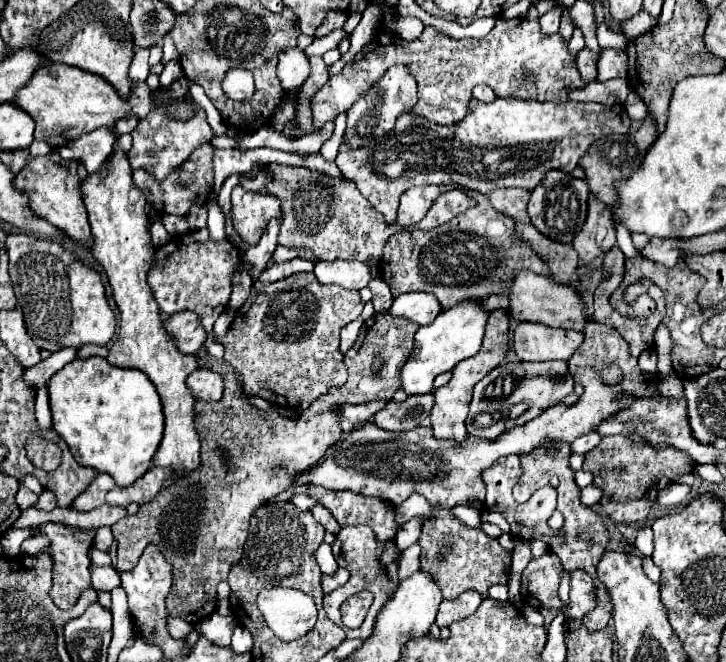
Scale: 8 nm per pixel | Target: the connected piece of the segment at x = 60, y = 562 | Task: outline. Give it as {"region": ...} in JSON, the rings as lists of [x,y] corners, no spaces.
{"region":[[[46,522],[38,528],[34,528],[32,532],[34,536],[38,534],[46,534],[48,540],[50,540],[50,548],[44,550],[50,558],[52,558],[52,590],[50,590],[50,596],[52,600],[56,602],[58,608],[62,610],[70,610],[76,600],[80,598],[80,594],[88,588],[92,588],[92,582],[90,582],[90,558],[88,558],[88,552],[94,544],[94,536],[96,536],[96,530],[94,528],[88,528],[88,530],[76,530],[76,528],[70,528],[66,524],[54,524],[54,522]]]}

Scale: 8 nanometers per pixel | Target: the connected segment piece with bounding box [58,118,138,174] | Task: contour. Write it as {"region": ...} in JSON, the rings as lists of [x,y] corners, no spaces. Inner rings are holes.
{"region":[[[134,118],[120,120],[120,124],[114,124],[112,128],[98,128],[94,132],[88,132],[84,136],[72,140],[70,144],[62,146],[58,152],[60,152],[60,156],[64,156],[64,160],[82,162],[86,166],[88,174],[94,174],[102,166],[102,162],[112,154],[112,144],[114,144],[116,136],[130,134],[136,124],[138,124],[138,120],[134,120]]]}

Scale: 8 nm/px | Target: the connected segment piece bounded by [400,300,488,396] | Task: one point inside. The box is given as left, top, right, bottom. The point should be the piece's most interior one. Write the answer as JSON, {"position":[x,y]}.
{"position":[457,334]}

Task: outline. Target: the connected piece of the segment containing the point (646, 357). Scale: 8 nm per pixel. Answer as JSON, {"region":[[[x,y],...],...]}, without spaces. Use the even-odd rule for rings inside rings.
{"region":[[[646,350],[640,354],[638,358],[638,366],[648,372],[648,374],[658,374],[658,368],[656,368],[656,362],[658,362],[658,356],[654,350]]]}

